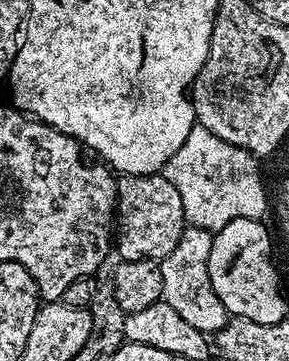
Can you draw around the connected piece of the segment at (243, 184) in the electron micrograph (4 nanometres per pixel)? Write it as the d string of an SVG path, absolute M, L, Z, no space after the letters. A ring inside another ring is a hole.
M195 124L191 128L187 140L183 140L183 148L179 148L179 152L175 152L175 156L171 156L171 160L167 160L163 175L179 192L184 210L184 221L188 225L198 226L200 230L216 232L227 224L231 224L231 220L239 220L240 218L261 220L266 217L264 215L265 186L261 183L257 162L258 159L248 150L239 148L235 144L227 144L227 140L219 140L219 136L215 136L215 132Z

